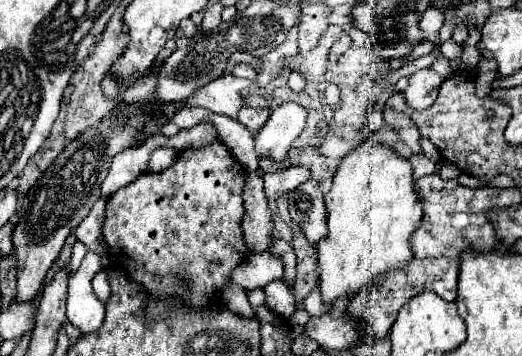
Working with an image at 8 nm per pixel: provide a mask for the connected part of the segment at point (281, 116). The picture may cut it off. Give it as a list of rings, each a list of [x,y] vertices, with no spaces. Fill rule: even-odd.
[[[293,101],[281,103],[277,109],[271,111],[269,121],[255,137],[255,153],[271,157],[275,161],[285,159],[291,143],[301,135],[305,119],[307,111],[301,105]]]

